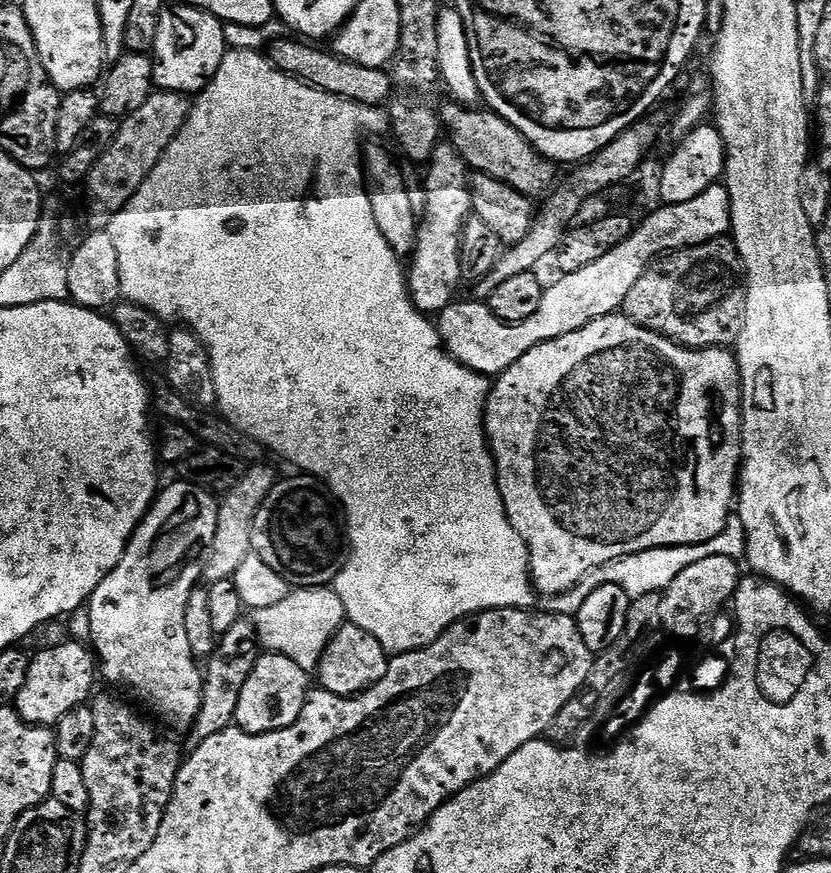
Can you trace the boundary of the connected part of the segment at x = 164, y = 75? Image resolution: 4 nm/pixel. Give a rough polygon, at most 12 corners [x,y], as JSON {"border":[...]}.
{"border":[[165,6],[150,52],[161,92],[203,92],[224,57],[225,25]]}

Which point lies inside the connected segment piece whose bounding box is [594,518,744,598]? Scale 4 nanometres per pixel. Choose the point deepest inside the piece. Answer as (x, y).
(650, 572)

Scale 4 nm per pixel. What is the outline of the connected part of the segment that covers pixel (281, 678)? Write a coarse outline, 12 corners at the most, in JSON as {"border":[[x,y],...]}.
{"border":[[264,654],[236,696],[235,727],[260,736],[290,726],[306,673]]}

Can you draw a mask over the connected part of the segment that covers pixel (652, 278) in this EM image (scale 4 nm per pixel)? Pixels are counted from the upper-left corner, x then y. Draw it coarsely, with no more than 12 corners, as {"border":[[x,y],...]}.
{"border":[[728,238],[679,248],[623,315],[684,348],[719,348],[738,304]]}

